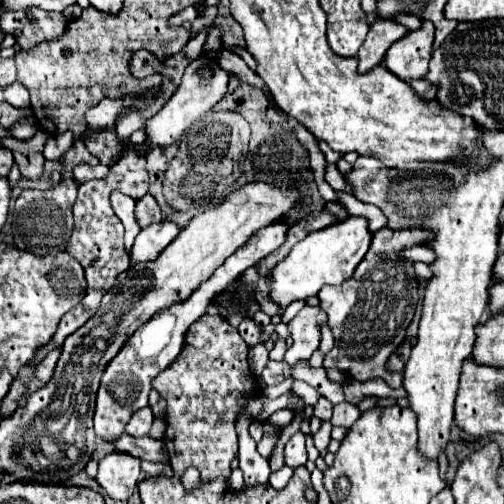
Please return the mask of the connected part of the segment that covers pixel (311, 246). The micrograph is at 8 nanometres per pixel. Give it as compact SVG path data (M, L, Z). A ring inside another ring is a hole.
M347 217L343 223L335 223L327 229L309 233L303 241L299 241L291 253L279 261L267 275L267 285L271 287L269 299L279 307L287 307L291 301L307 299L317 295L323 285L339 285L355 271L355 265L363 259L371 243L371 233L367 231L367 219L363 217Z

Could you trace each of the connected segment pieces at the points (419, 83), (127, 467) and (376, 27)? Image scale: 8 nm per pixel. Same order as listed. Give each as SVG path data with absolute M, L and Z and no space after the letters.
M423 79L413 81L413 91L415 91L417 97L421 97L421 99L435 99L435 87L431 87L429 83L425 83Z
M107 453L99 461L97 481L105 487L107 495L113 499L129 499L139 483L141 473L141 459L129 453Z
M375 17L371 23L371 31L361 45L357 59L359 59L359 73L367 73L375 65L379 65L385 57L385 51L403 35L407 33L407 27L403 27L397 21L383 21L383 17Z

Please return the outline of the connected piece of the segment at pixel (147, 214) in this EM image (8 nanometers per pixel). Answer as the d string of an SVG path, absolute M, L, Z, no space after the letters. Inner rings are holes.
M145 195L143 199L137 201L137 221L141 227L147 227L151 223L159 223L161 221L161 209L155 201L153 195Z

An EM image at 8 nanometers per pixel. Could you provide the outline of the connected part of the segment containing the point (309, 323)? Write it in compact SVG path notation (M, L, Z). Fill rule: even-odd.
M303 307L289 323L289 333L293 345L287 349L283 361L287 365L297 365L303 359L309 359L313 351L319 349L321 327L327 323L327 315L319 307Z

